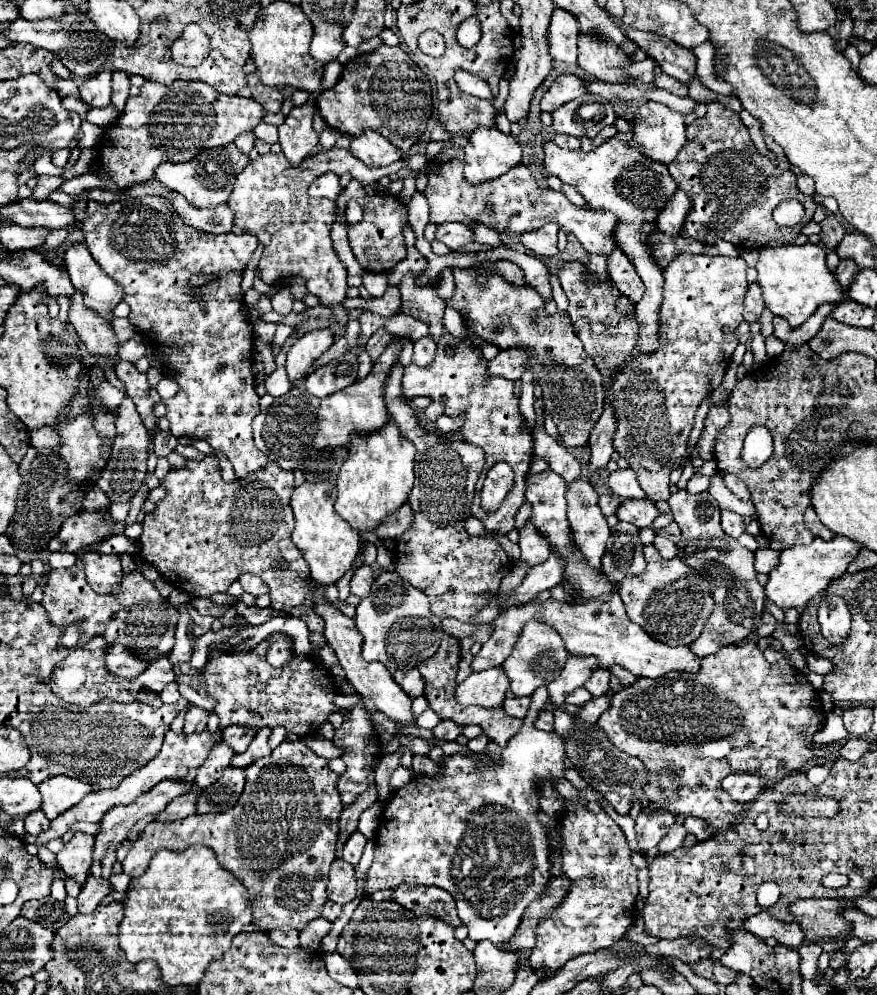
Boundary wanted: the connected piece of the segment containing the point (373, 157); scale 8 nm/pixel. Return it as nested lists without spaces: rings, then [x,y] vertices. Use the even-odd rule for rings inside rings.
[[[369,129],[351,141],[351,153],[369,167],[385,167],[403,157],[403,151],[391,145],[381,133]]]

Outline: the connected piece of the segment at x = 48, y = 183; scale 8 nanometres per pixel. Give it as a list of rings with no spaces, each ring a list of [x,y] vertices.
[[[39,175],[37,185],[33,189],[33,199],[37,199],[37,201],[49,199],[49,195],[59,191],[63,183],[65,183],[65,177],[61,177],[61,175]]]

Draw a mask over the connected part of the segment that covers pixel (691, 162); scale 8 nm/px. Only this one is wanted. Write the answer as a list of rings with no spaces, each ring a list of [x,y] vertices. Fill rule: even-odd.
[[[721,101],[707,103],[705,117],[695,119],[687,127],[687,145],[679,151],[677,159],[673,163],[669,163],[669,173],[679,189],[691,191],[691,211],[687,215],[685,227],[683,227],[683,235],[693,237],[693,239],[701,239],[701,243],[705,243],[705,245],[713,245],[719,239],[731,241],[733,245],[737,245],[741,249],[751,249],[751,247],[759,249],[773,239],[783,241],[783,243],[791,243],[799,235],[801,227],[811,221],[811,217],[817,209],[815,199],[805,197],[797,189],[797,175],[789,169],[781,169],[779,165],[769,161],[769,157],[761,155],[755,149],[755,145],[749,137],[749,131],[743,125],[739,113],[735,113],[727,105],[723,105]],[[791,197],[801,201],[801,205],[805,207],[805,217],[801,223],[797,223],[793,227],[777,227],[771,213],[783,199],[791,199]]]

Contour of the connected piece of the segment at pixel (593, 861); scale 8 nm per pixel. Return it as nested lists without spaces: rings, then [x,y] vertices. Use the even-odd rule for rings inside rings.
[[[583,791],[587,805],[577,803],[575,799],[567,799],[569,815],[561,823],[561,837],[563,837],[563,875],[571,879],[571,891],[563,899],[563,903],[537,925],[537,945],[529,955],[529,967],[541,971],[543,977],[553,975],[559,971],[569,959],[575,959],[581,953],[593,953],[597,949],[611,947],[615,941],[623,939],[627,927],[635,921],[635,899],[639,895],[637,889],[637,869],[631,863],[631,849],[625,841],[621,827],[603,811],[599,805],[599,793]]]

